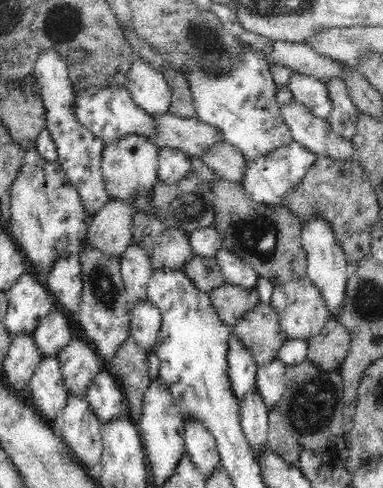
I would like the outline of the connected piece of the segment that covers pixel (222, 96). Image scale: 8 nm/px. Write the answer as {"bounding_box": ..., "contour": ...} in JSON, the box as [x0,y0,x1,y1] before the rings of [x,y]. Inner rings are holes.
{"bounding_box":[186,44,293,161],"contour":[[[247,44],[242,45],[240,60],[224,76],[210,76],[199,64],[190,62],[186,74],[192,91],[197,118],[214,126],[230,145],[240,150],[246,161],[254,161],[266,154],[293,144],[292,133],[285,124],[275,97],[277,88],[269,62],[261,50],[256,52]]]}

